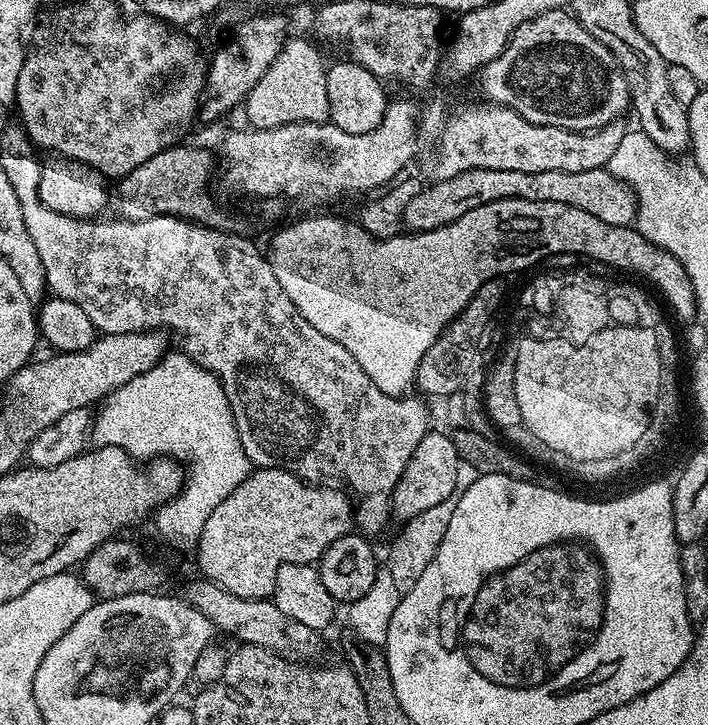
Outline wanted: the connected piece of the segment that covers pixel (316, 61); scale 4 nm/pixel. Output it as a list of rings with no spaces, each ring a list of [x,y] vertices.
[[[293,35],[284,44],[284,49],[274,58],[272,65],[258,78],[258,82],[248,91],[248,97],[242,105],[242,112],[248,115],[247,123],[254,128],[277,128],[287,124],[297,124],[298,122],[318,122],[325,123],[330,114],[330,98],[326,98],[326,74],[329,65],[324,64],[324,56],[302,37]]]

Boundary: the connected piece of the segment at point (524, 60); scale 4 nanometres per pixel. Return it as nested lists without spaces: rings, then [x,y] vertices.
[[[564,8],[552,9],[523,22],[513,32],[500,56],[485,65],[478,72],[483,99],[494,104],[505,104],[513,108],[522,118],[542,126],[558,126],[565,132],[587,134],[597,128],[604,128],[621,119],[630,108],[628,79],[622,66],[598,38],[594,38],[571,11]]]

